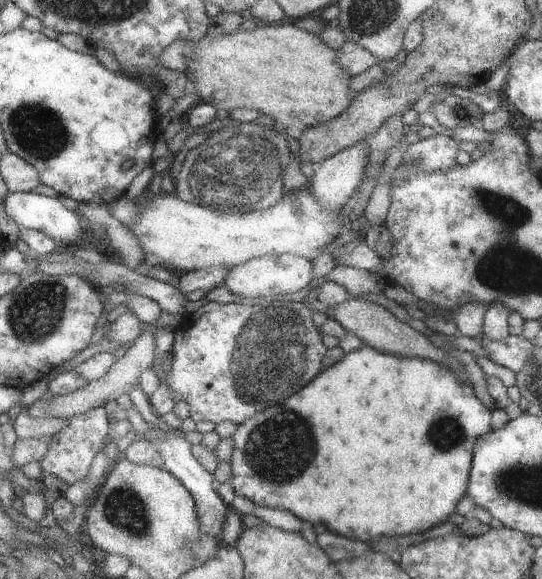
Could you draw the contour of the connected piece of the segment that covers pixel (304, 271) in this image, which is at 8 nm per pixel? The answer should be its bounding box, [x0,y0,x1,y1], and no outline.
[221,253,312,302]

